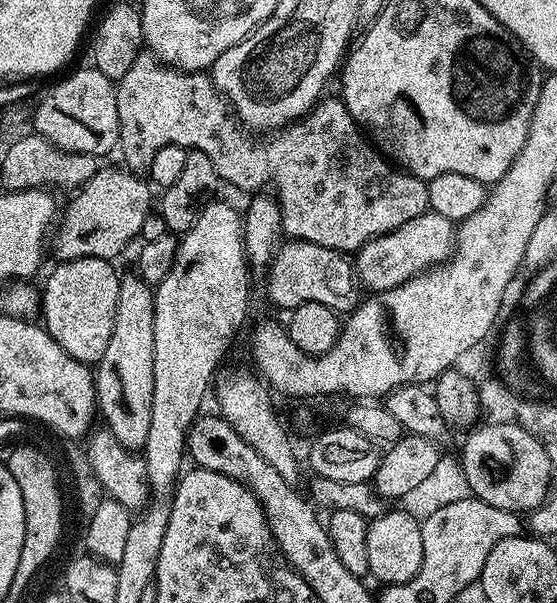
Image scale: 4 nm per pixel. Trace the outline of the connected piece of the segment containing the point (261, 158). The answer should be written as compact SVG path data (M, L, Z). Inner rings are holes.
M144 50L139 53L137 62L133 62L133 66L129 66L128 72L117 81L115 85L115 93L117 94L117 118L119 119L119 142L117 152L123 155L122 163L126 167L140 173L146 173L153 162L153 154L157 154L157 150L166 144L176 144L188 150L203 152L208 156L209 162L213 162L213 170L217 170L220 181L232 184L235 188L240 188L246 194L255 194L270 182L275 187L273 191L274 199L279 202L279 210L281 212L281 222L283 223L283 231L291 240L304 240L310 244L317 246L325 246L332 248L344 254L358 253L359 249L364 248L370 240L376 240L379 236L389 234L393 230L397 230L405 222L409 222L413 218L420 216L422 212L428 211L427 206L427 181L419 179L418 176L411 175L406 170L400 170L394 163L389 162L388 157L384 156L374 143L369 142L368 137L364 135L358 124L349 114L347 108L343 107L342 99L327 100L323 98L318 101L300 119L298 122L292 122L278 130L272 131L268 140L254 140L252 133L237 119L236 113L227 102L226 96L220 92L219 87L212 82L210 75L206 71L184 72L183 69L164 64L159 57L150 51Z

